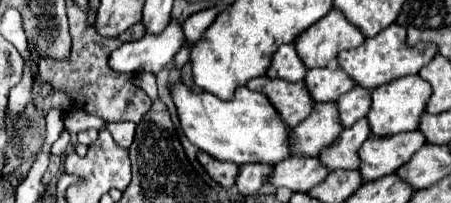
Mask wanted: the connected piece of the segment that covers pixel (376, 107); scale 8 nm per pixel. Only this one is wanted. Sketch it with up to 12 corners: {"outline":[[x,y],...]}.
{"outline":[[419,74],[373,90],[375,136],[419,128],[431,84]]}

